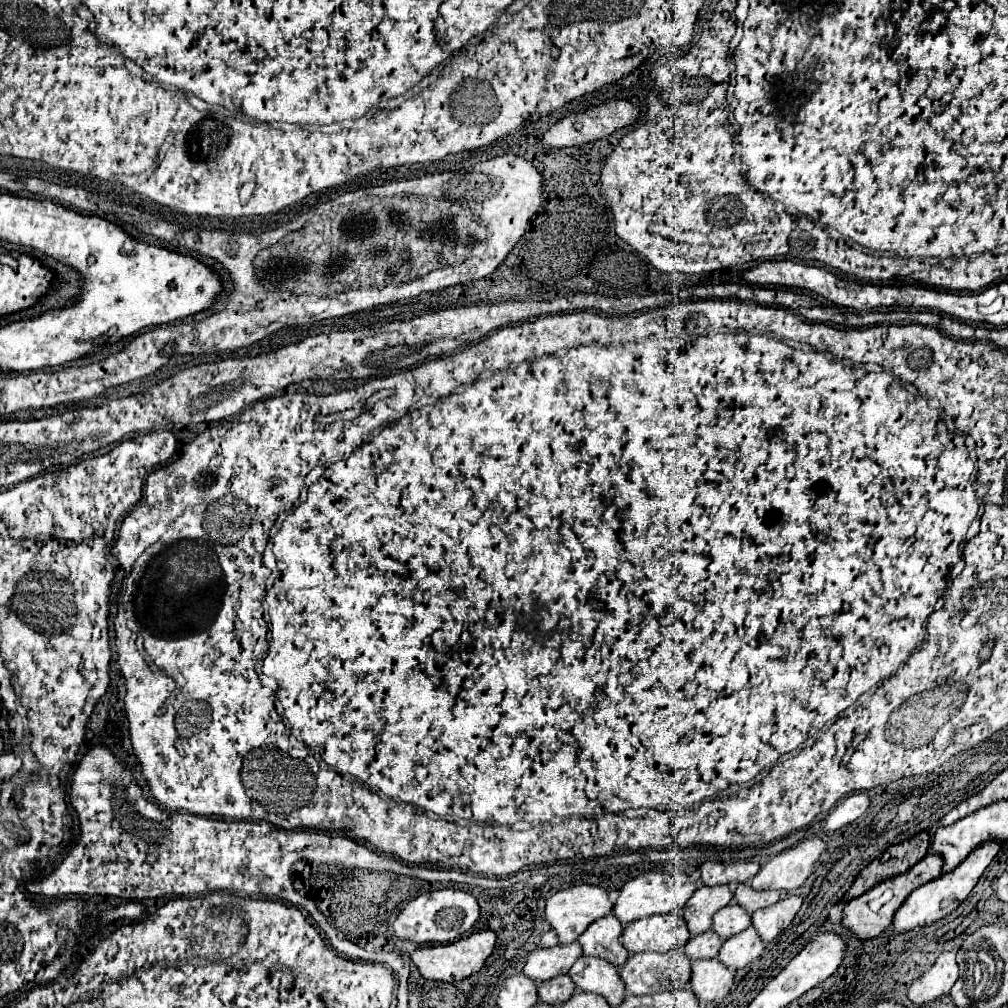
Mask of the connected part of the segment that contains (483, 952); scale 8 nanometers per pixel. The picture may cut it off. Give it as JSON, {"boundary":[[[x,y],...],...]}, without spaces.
{"boundary":[[[491,930],[485,932],[475,932],[467,938],[459,938],[457,942],[451,944],[441,944],[441,946],[431,946],[431,948],[419,948],[411,954],[413,964],[419,968],[421,976],[427,980],[441,980],[441,982],[455,982],[463,980],[475,972],[479,972],[485,964],[485,960],[491,956],[495,948],[497,936]]]}

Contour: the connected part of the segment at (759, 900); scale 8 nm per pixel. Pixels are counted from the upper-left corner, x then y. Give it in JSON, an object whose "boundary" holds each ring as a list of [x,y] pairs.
{"boundary":[[[739,884],[735,888],[735,892],[733,892],[733,900],[741,908],[745,908],[749,914],[775,904],[779,898],[781,898],[779,890],[763,890],[763,892],[759,892],[759,890],[753,890],[749,884]]]}

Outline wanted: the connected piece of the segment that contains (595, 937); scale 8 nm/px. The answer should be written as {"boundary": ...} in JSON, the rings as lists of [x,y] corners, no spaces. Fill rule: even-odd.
{"boundary":[[[613,914],[595,920],[579,936],[583,954],[603,958],[603,960],[611,962],[613,966],[621,966],[629,956],[629,952],[621,944],[621,932],[623,932],[623,926]]]}

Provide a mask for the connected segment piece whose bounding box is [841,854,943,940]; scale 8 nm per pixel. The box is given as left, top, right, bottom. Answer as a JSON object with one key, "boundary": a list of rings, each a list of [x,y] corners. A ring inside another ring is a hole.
{"boundary":[[[927,854],[923,860],[919,860],[913,868],[909,868],[907,872],[899,874],[899,876],[893,876],[889,880],[883,880],[881,884],[873,886],[871,890],[867,890],[865,894],[861,894],[859,898],[853,898],[849,900],[845,906],[843,906],[843,926],[853,932],[857,938],[861,940],[867,940],[867,938],[875,938],[879,936],[891,922],[893,922],[893,914],[895,910],[903,904],[903,900],[919,886],[931,882],[933,878],[937,878],[941,874],[941,858],[935,856],[935,854]]]}

